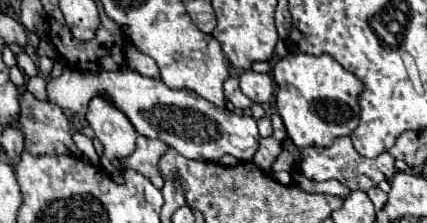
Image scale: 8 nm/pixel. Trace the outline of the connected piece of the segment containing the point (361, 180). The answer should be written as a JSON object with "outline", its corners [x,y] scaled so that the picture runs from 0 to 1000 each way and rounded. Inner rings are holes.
{"outline":[[[794,610],[770,664],[742,664],[742,655],[724,655],[724,664],[705,664],[705,726],[700,726],[700,762],[714,798],[724,807],[794,807],[799,825],[808,825],[817,852],[850,852],[859,861],[864,843],[883,834],[892,807],[916,807],[930,780],[925,753],[925,709],[906,682],[888,691],[883,709],[855,709],[841,682],[831,682],[822,619],[817,610]]]}

